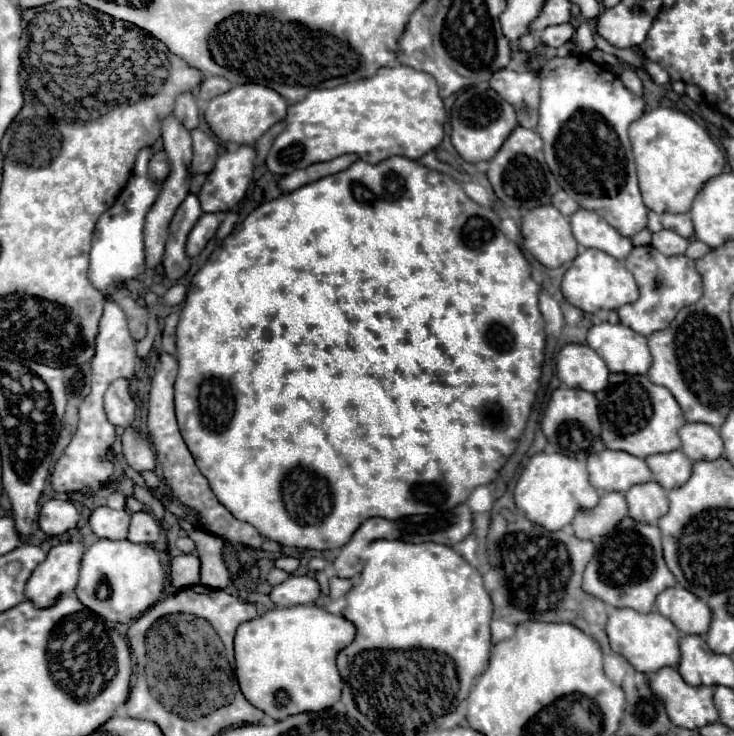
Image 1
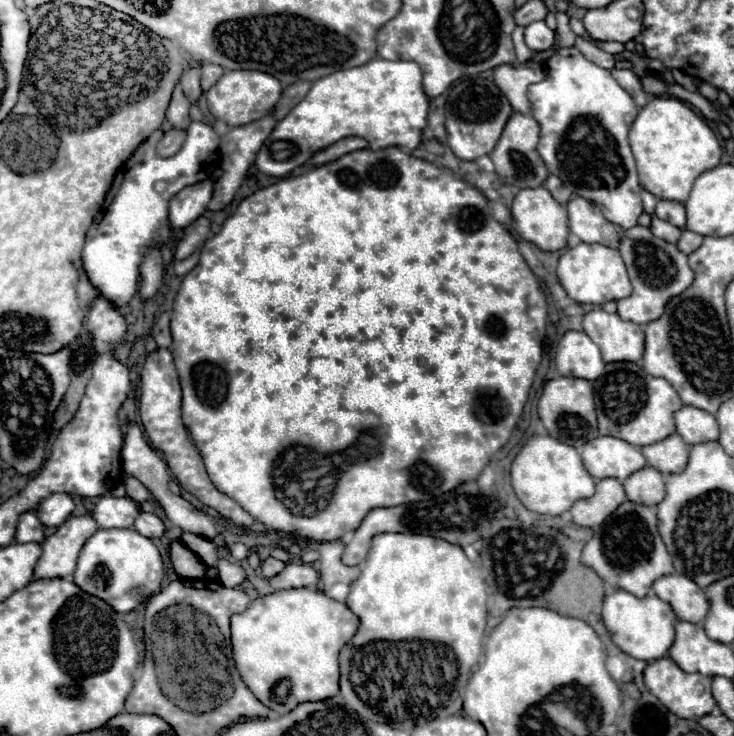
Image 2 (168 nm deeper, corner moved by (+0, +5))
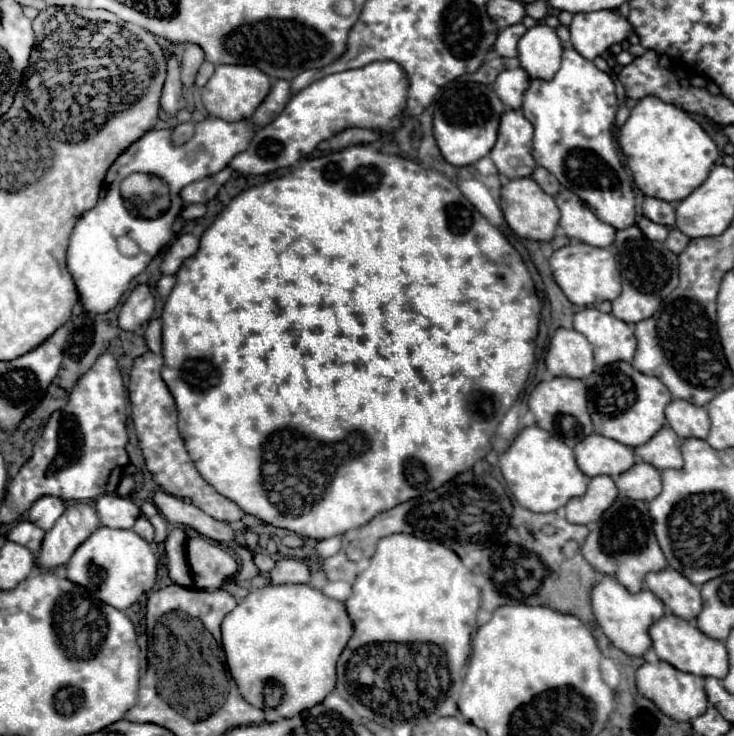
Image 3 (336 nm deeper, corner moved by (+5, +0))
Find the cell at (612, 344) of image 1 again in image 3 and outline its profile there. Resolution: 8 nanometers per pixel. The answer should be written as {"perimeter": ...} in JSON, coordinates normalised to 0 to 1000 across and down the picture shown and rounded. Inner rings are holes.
{"perimeter":[[[800,417],[783,425],[781,444],[808,469],[813,496],[860,490],[865,482],[868,461],[862,442],[835,431],[832,425],[819,425],[811,417]]]}

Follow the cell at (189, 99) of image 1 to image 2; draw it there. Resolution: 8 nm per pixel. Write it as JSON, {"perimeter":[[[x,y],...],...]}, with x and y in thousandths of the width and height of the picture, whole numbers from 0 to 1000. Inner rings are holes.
{"perimeter":[[[259,92],[248,101],[245,106],[245,114],[248,114],[248,122],[251,128],[256,130],[256,136],[262,141],[267,141],[267,136],[272,133],[275,122],[272,122],[272,92]]]}

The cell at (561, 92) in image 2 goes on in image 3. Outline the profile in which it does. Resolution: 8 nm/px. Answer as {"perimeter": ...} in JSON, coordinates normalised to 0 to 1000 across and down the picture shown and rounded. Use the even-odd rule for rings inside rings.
{"perimeter":[[[770,67],[756,105],[751,110],[723,110],[710,148],[729,173],[729,221],[753,235],[770,257],[786,262],[822,303],[838,311],[860,308],[865,303],[865,268],[832,186],[832,170],[843,148],[835,107],[783,67]]]}

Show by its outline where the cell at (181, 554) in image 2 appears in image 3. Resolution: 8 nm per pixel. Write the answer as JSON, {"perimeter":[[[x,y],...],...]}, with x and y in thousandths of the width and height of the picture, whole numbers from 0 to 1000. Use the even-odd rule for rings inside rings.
{"perimeter":[[[233,719],[225,735],[225,751],[228,751],[228,773],[230,784],[238,795],[247,798],[263,798],[263,784],[257,779],[255,768],[255,727],[249,719]]]}

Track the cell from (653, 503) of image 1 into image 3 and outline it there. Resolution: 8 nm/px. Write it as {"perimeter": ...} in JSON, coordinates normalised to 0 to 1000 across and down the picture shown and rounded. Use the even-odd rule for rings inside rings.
{"perimeter":[[[871,626],[857,640],[846,643],[838,656],[841,656],[843,673],[873,678],[873,681],[892,678],[901,664],[898,637],[892,637],[890,632],[881,632],[879,626]]]}

